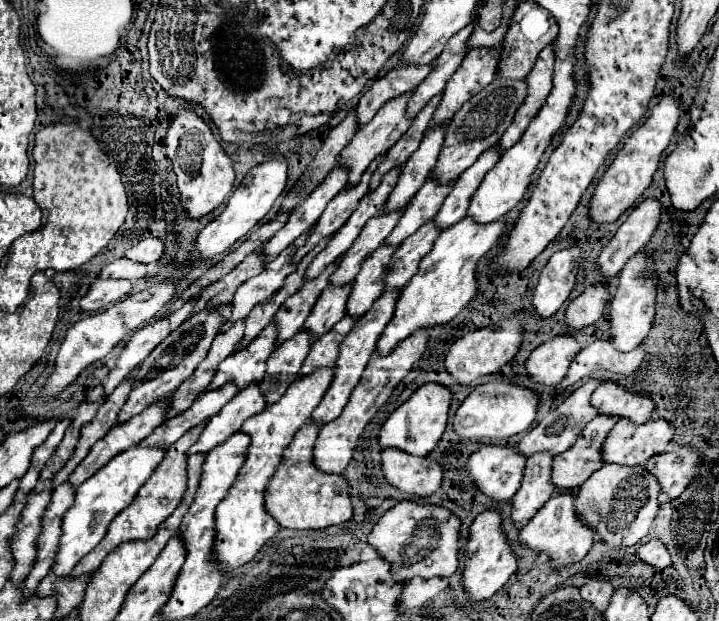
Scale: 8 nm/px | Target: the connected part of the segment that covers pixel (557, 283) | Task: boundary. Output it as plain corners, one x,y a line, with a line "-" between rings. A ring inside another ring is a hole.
572,247
554,253
546,263
544,271
540,273
540,281
536,285
536,293
532,299
540,317
554,315
572,293
580,257
582,249

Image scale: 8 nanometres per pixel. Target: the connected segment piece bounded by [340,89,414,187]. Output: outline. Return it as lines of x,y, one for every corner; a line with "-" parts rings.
414,89
404,93
404,95
400,95
400,97
396,97
396,99
392,99
392,101
388,101
376,113
376,117
368,125
360,127
358,133
354,135
354,139
344,147
344,151
340,153
342,155
342,163
352,163
352,179
348,179
348,187
352,187
352,185
356,185
360,181
362,173
368,169
372,159
376,159
380,153
388,151
408,131
408,127
412,125
412,119
406,117
406,103
412,97
412,93
414,93

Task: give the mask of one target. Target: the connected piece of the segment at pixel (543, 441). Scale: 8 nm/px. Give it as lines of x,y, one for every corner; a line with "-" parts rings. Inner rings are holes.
590,379
588,383
584,383
582,387
578,387
560,407
556,407
554,411
550,411
542,421
538,421
538,425
534,429
530,429
524,439
518,443
518,451
526,457
538,453
538,451
552,451
554,455
564,453
566,449
572,447
572,443
576,443
576,439
580,437
582,429
586,427
586,423
590,423
594,417
598,417
598,409
590,403
590,395
596,391
596,387
600,385
600,379

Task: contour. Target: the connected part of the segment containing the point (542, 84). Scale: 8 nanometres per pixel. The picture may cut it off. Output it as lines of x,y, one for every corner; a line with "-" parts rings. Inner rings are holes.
554,43
546,45
540,55
536,65
532,67
532,71
528,73
528,97
524,101
524,105
520,107
520,111
516,111
516,119
512,121
512,125
508,127
508,131
502,135
500,143
504,143
504,147
512,147
520,141
520,137
524,135
524,131
528,129
530,121
536,117
536,113
542,109
546,97
552,91
552,77
554,77

